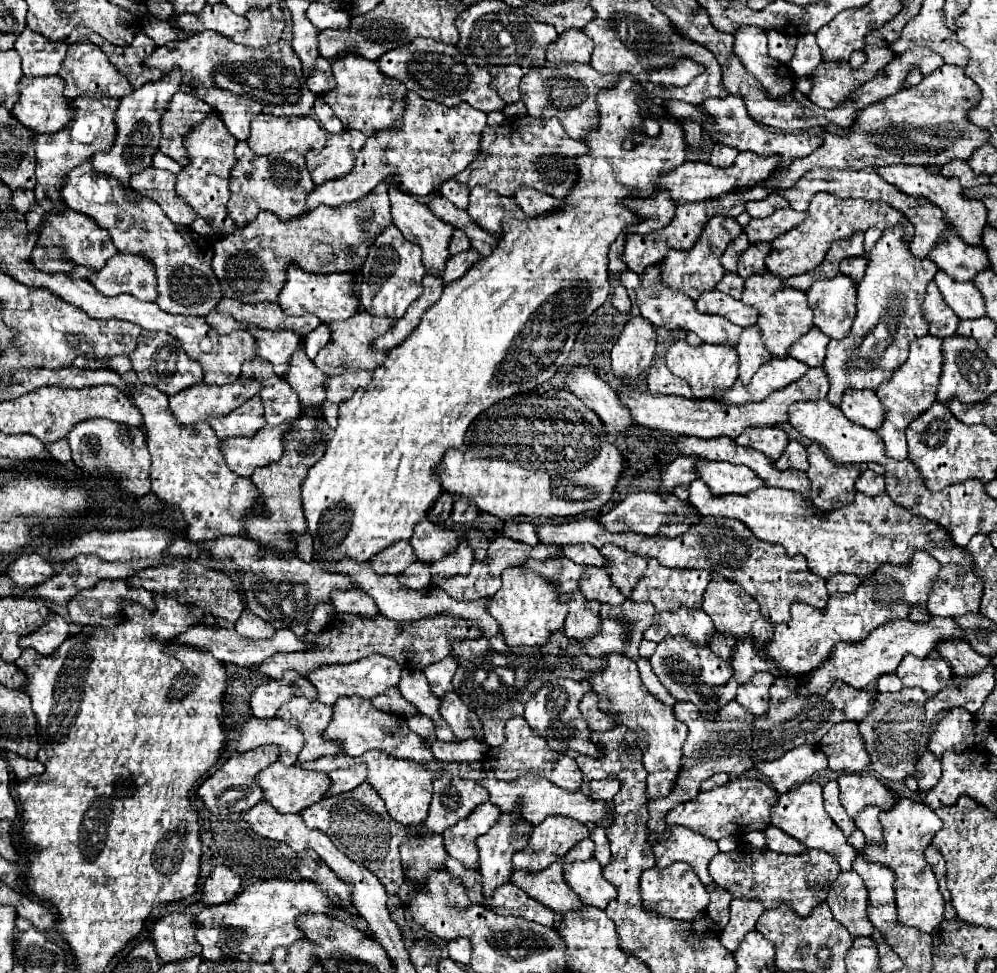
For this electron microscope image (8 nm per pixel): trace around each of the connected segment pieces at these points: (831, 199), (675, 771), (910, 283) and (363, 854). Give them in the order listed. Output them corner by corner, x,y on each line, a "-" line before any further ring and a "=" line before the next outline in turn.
826,192
816,194
810,200
808,208
808,218
794,226
790,232
782,234
782,238
772,242
772,252
766,258
766,266
772,274
780,278
804,274
818,264
822,264
824,254
828,252
830,244
842,238
850,238
856,232
866,232
868,228
878,228
878,230
890,230
890,228
902,228
904,230
904,242
910,244
914,236
914,224
898,210
894,210
888,204
882,202
864,202
864,200
842,200
836,196
830,196
=
608,654
606,662
606,670
588,680
590,688
598,694
598,704
602,706
602,710
616,712
618,720
636,732
638,746
644,754
642,764
648,772
646,796
648,800
662,798
676,788
676,780
682,766
682,744
688,734
686,724
674,716
674,710
670,706
658,702
658,698
648,692
648,688
640,680
634,660
630,660
624,654
=
886,232
868,254
868,268
858,284
858,312
850,334
844,340
830,340
824,360
824,372
830,380
828,402
838,406
846,390
876,390
888,382
906,358
912,340
928,334
928,320
922,312
926,284
934,278
938,266
926,258
918,260
902,246
902,234
=
362,782
356,790
322,798
320,802
302,810
302,818
308,828
316,828
330,834
330,838
334,838
334,844
348,858
354,858
356,862
366,862
368,870
378,874
388,894
392,896
398,894
398,890
404,884
404,872
398,848
408,840
408,826
396,822
388,814
382,798
378,798
378,792
374,790
372,784

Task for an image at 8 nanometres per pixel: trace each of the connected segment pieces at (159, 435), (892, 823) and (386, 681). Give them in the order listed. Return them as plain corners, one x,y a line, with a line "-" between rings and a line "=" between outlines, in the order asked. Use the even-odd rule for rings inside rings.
114,356
106,358
106,366
114,372
122,374
130,384
138,386
138,390
132,394
134,406
142,412
146,436
148,436
148,449
152,456
152,468
150,468
150,480
152,480
152,492
164,502
172,502
182,508
186,518
186,534
194,542
206,542
216,540
222,536
234,536
234,534
246,534
242,530
242,514
248,514
250,510
258,508
258,490
254,490
254,484
250,478
242,478
234,474
220,454
218,438
208,422
196,422
194,426
180,426
174,418
174,414
168,408
168,396
156,390
154,386
140,384
130,358
128,356
=
902,798
902,802
894,810
880,812
880,824
884,830
884,844
866,844
860,854
868,862
882,862
890,870
894,870
898,922
922,932
932,932
944,920
944,898
938,890
934,872
930,870
930,866
926,866
924,850
932,842
934,834
942,828
942,820
930,806
=
372,654
368,658
362,658
354,664
346,664
346,666
320,666
318,670
314,670
314,674
308,674
310,682
314,682
316,690
318,690
318,700
324,704
334,704
338,698
366,698
372,700
374,696
398,686
402,676
402,668
396,660
384,656
384,654

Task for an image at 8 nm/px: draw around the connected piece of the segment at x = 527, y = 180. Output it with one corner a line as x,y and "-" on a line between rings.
522,116
522,118
506,118
506,122
502,126
488,126
482,134
482,142
480,142
480,154
478,158
466,168
462,170
462,174
456,174
454,178
470,188
474,186
486,186
502,196
514,196
514,190
518,186
534,186
536,190
542,190
554,198
562,198
562,194
566,194
566,190
570,190
570,182
574,182
574,154
584,154
586,148
582,146
582,140
574,140
570,138
560,122
556,118
548,118
548,120
536,120
530,116

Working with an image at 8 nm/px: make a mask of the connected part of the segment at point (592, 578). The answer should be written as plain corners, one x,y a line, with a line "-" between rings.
590,566
590,570
586,570
586,578
582,578
580,592
588,600
608,602
612,606
620,606
626,600
626,596
612,584
610,574
604,566

